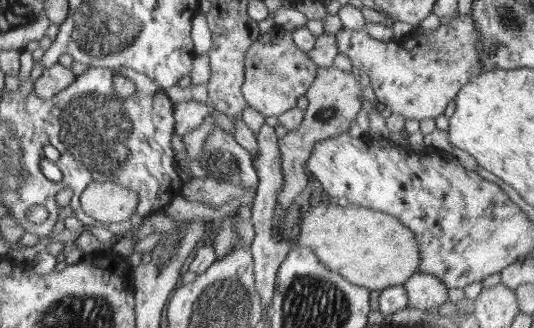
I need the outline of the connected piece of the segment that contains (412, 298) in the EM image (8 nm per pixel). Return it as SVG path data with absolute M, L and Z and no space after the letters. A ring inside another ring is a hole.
M413 273L403 284L407 305L417 310L434 312L447 300L447 288L431 274Z

